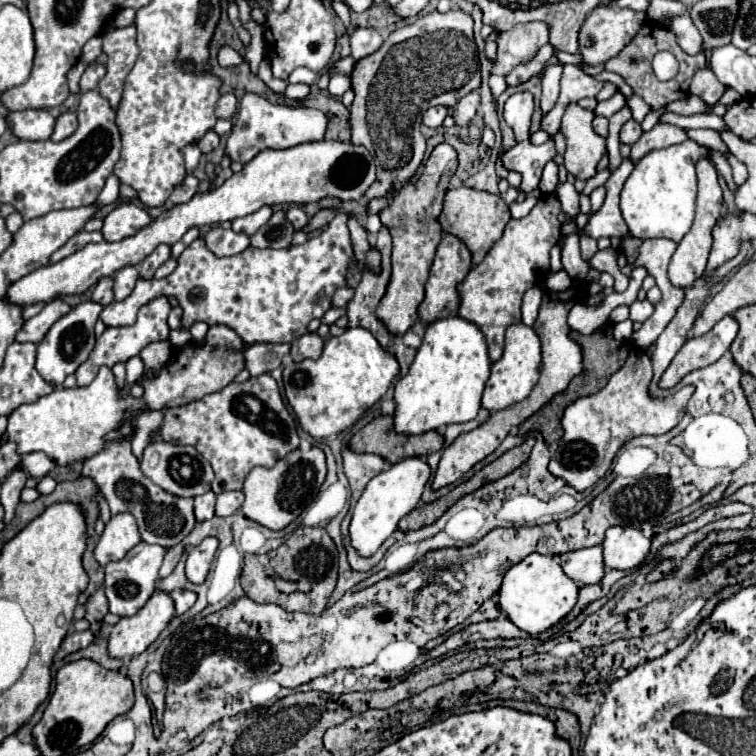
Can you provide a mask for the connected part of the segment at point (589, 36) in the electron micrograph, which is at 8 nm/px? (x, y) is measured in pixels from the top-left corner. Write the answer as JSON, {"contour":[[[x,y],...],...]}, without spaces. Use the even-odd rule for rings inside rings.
{"contour":[[[596,6],[584,20],[580,34],[578,34],[578,50],[586,64],[606,64],[610,58],[618,56],[628,42],[638,34],[638,30],[648,22],[644,12],[636,12],[630,8],[610,8],[610,6]]]}

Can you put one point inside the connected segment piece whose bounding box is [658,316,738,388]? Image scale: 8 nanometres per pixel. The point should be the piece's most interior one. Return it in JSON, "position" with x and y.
{"position":[700,352]}

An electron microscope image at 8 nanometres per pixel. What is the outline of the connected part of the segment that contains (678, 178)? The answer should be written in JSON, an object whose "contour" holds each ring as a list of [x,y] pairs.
{"contour":[[[686,140],[684,144],[650,150],[640,158],[624,182],[620,192],[620,210],[622,218],[628,224],[632,236],[646,238],[668,238],[680,242],[690,230],[694,220],[694,202],[696,202],[696,160],[708,156],[708,148]]]}

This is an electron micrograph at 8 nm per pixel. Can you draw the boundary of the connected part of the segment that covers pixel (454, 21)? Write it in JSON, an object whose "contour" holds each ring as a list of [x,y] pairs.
{"contour":[[[454,8],[446,14],[426,14],[414,24],[394,30],[378,52],[356,62],[350,78],[356,94],[348,108],[348,124],[356,136],[352,142],[374,150],[378,176],[366,198],[380,198],[388,188],[398,190],[422,164],[426,150],[426,140],[420,134],[422,112],[432,106],[452,108],[462,96],[480,88],[472,16]]]}

